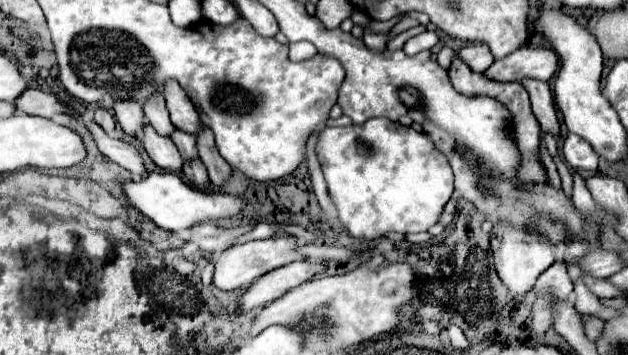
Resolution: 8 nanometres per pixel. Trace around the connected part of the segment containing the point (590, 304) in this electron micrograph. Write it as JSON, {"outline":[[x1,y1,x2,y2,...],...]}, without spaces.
{"outline":[[569,265,567,269,569,269,569,277,575,285,575,309,583,315,597,315,601,319,607,319,607,309,601,307,601,301,585,287,581,271,573,265]]}

